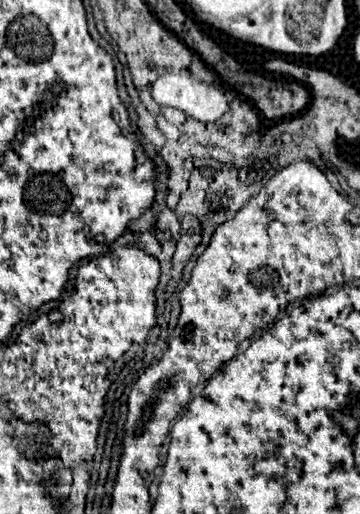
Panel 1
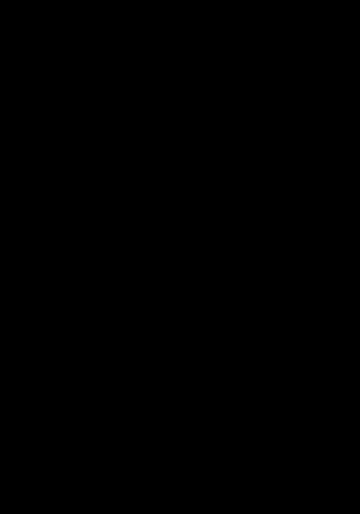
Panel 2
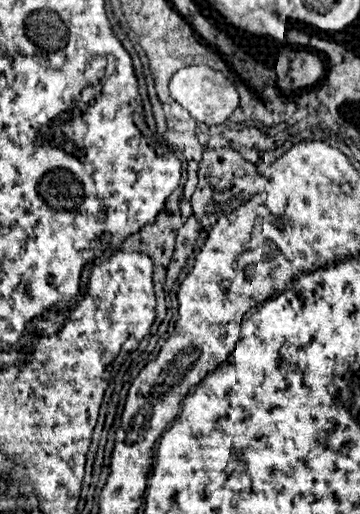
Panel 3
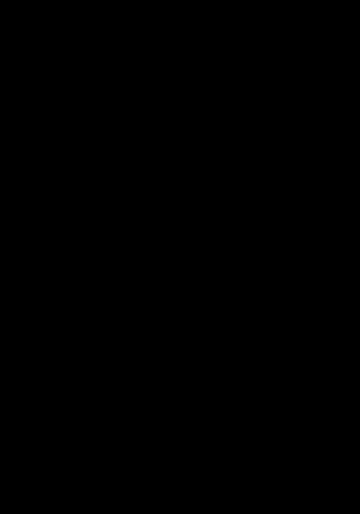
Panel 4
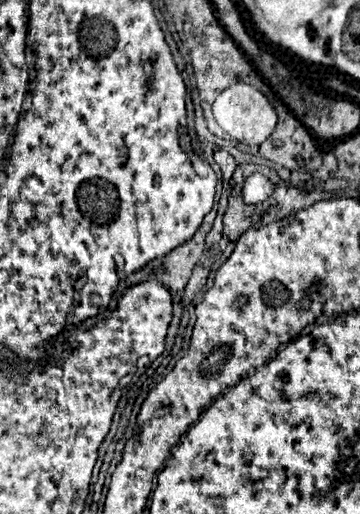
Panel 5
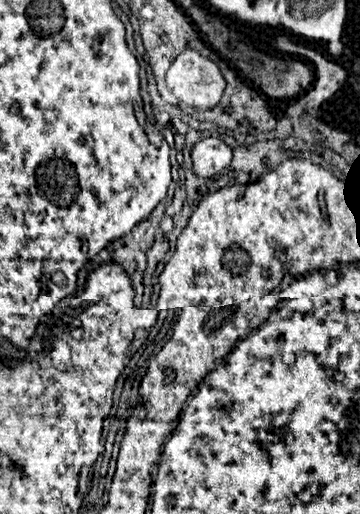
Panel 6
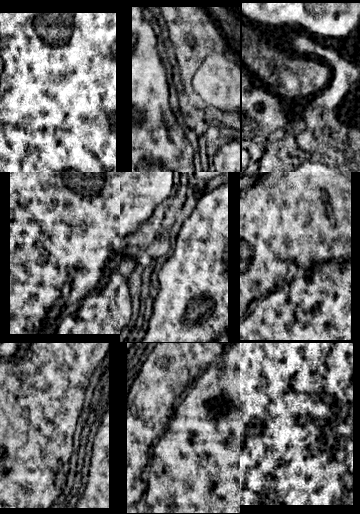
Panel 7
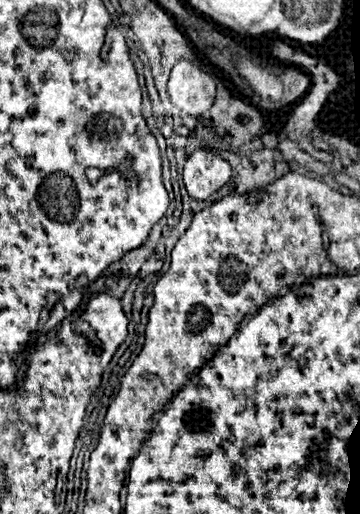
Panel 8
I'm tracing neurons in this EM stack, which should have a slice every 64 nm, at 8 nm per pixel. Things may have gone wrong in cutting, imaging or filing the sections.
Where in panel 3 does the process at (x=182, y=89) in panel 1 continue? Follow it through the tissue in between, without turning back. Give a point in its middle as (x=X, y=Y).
(x=207, y=94)

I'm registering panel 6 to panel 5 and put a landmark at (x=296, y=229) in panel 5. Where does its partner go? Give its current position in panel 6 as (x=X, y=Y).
(x=255, y=193)

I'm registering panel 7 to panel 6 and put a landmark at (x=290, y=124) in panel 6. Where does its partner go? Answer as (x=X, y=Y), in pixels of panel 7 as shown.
(x=305, y=126)

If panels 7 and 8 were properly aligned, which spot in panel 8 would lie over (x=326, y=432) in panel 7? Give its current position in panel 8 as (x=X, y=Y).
(x=319, y=455)

